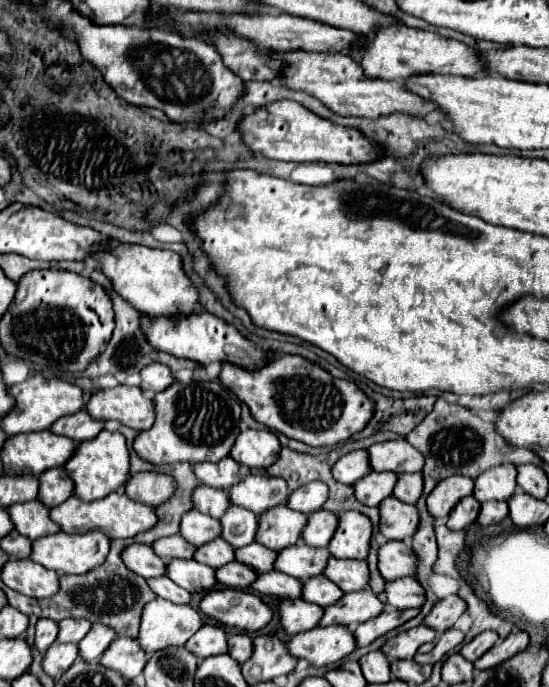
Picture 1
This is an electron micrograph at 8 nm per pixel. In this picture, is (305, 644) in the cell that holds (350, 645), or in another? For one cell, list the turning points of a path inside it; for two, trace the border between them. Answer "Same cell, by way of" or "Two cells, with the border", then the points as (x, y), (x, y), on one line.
Same cell, by way of (336, 634), (307, 641)

